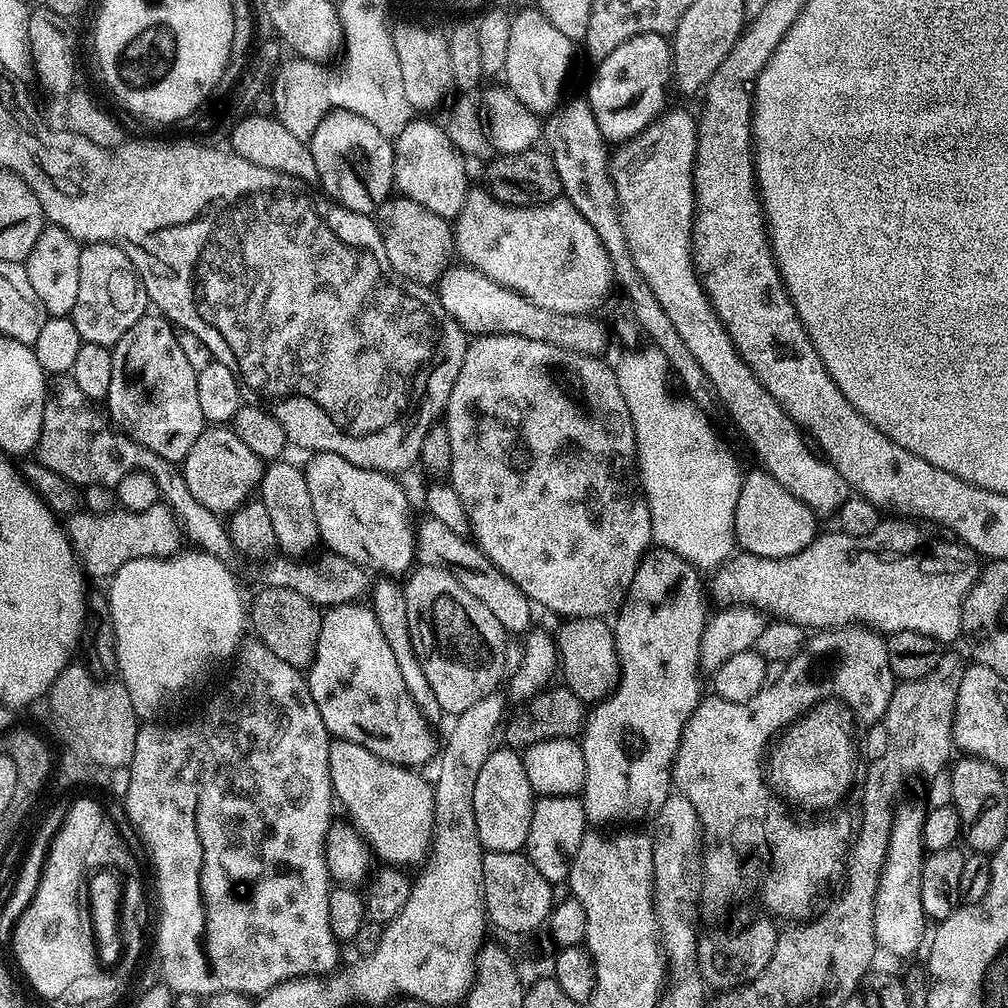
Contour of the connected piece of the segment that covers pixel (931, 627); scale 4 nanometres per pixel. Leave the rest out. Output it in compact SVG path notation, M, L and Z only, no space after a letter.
M900 518L897 521L896 532L885 527L865 536L851 536L839 530L828 532L825 536L824 533L820 534L810 542L810 546L786 558L733 554L715 573L716 596L721 600L719 603L724 606L738 603L757 606L767 613L773 612L773 617L790 619L808 630L827 630L855 624L884 634L918 630L918 634L939 640L941 645L951 645L948 644L951 640L961 639L962 606L982 571L981 557L968 545L955 539L935 540L927 536L919 528L921 525L911 519Z

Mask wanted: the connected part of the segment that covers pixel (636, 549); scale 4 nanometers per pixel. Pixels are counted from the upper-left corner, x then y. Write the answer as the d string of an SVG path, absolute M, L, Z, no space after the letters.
M481 336L473 339L468 345L466 358L462 362L462 370L458 370L458 382L454 382L454 390L450 394L446 409L446 423L450 434L450 450L452 451L450 483L458 494L458 498L462 498L462 506L468 515L471 539L475 540L476 545L484 551L486 558L490 558L490 562L494 562L494 566L498 566L498 570L502 570L502 574L506 574L506 578L510 578L510 582L514 582L528 595L528 599L532 601L533 605L540 607L541 604L542 607L549 608L550 611L557 612L560 616L565 616L564 618L573 616L598 616L604 618L607 617L607 612L615 613L620 605L624 603L624 596L628 592L628 587L634 578L634 574L638 570L640 560L653 543L652 519L648 509L648 498L638 487L637 438L634 432L634 422L630 418L630 408L626 406L626 398L622 396L622 390L618 390L615 371L609 365L607 368L602 361L603 359L594 356L583 356L565 348L550 346L546 342L534 342L530 338L522 338L521 336Z

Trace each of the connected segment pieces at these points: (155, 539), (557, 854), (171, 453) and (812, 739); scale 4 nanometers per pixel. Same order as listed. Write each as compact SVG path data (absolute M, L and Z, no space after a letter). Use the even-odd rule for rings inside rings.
M163 502L150 506L150 510L141 512L113 510L101 516L87 510L77 510L67 517L66 531L76 559L89 577L111 578L122 565L131 560L147 556L173 555L181 547L180 540L182 541L176 517L172 515L171 508Z
M542 796L533 803L530 818L530 834L526 845L526 855L534 862L538 874L552 885L565 883L572 869L574 854L582 846L584 833L589 831L590 821L584 813L584 801L576 796Z
M145 314L114 345L112 361L114 375L106 401L111 423L154 454L182 462L190 454L190 446L198 442L198 434L204 432L206 421L202 406L198 406L197 372L178 346L178 332L172 321L163 314Z
M835 698L820 700L809 712L783 729L779 737L780 745L776 749L775 747L771 749L772 757L767 757L766 760L770 783L777 797L785 796L786 799L793 800L804 808L828 808L847 794L848 787L852 784L852 771L856 768L856 752L852 749L852 736L848 733L852 728L852 716L854 716L853 709L844 701Z

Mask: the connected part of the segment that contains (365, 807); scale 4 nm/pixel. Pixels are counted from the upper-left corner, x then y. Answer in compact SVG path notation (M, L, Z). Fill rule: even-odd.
M333 739L328 745L328 765L335 799L348 811L351 827L359 832L371 855L388 866L423 865L429 859L435 830L435 794L433 785L419 776L419 771L403 764L391 764L349 740Z

